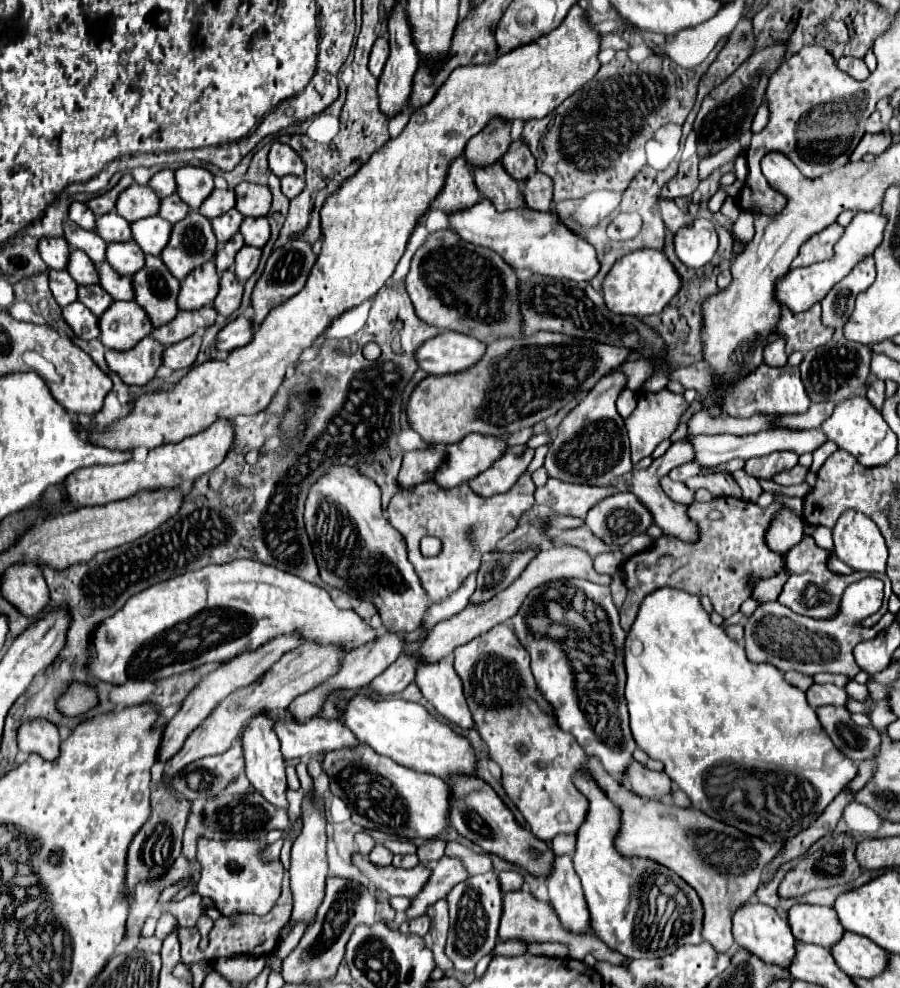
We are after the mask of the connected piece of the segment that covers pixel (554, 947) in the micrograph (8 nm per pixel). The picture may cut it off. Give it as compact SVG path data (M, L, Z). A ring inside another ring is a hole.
M534 942L528 946L528 952L536 954L536 956L550 956L550 958L566 958L568 956L566 946L554 944L554 942L542 942L542 944Z

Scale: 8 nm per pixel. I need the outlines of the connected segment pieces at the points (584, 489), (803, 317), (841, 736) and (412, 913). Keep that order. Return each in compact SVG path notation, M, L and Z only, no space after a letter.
M550 478L546 486L536 488L536 504L548 508L550 512L564 516L580 516L584 518L590 508L594 508L600 500L614 494L616 488L600 488L588 484L570 484L558 478Z
M814 304L810 310L800 314L794 314L786 306L782 306L780 320L772 332L786 340L786 354L792 354L796 350L814 350L830 342L834 336L834 330L822 326L820 322L820 304Z
M822 706L816 712L820 712L820 722L826 734L850 760L874 760L878 756L882 738L874 726L856 726L850 712L842 706Z
M442 856L436 866L434 872L428 880L428 884L422 888L422 892L412 900L412 908L406 910L408 920L410 918L418 918L422 914L426 914L426 908L430 904L434 904L438 898L448 896L448 892L460 884L462 880L466 880L470 874L464 868L462 860L456 856Z

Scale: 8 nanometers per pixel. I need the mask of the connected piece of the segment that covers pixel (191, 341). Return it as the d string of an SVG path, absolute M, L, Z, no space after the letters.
M198 330L198 334L194 334L194 338L188 338L186 342L178 342L178 346L168 346L164 366L172 368L172 370L190 368L196 362L196 356L200 352L202 336L204 336L204 330Z

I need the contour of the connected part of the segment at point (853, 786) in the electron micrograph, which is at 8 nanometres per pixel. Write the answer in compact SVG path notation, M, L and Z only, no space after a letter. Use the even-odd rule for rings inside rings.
M860 762L860 764L858 764L860 774L858 774L858 778L854 778L854 782L850 782L850 788L848 788L852 794L856 794L858 790L862 790L862 786L866 786L866 780L872 778L870 764L872 764L872 762Z

